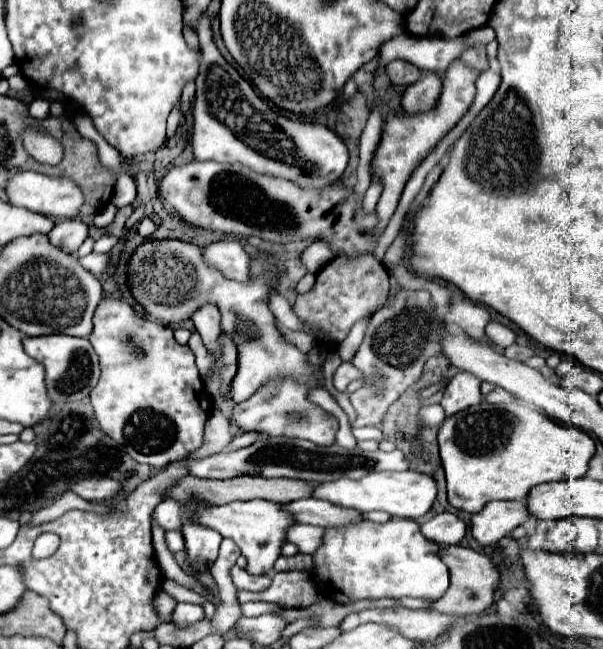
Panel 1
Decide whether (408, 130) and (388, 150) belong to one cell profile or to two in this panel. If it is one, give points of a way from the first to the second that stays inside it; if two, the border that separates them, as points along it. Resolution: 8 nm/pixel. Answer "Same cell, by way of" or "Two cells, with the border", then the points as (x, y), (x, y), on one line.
Same cell, by way of (394, 143)

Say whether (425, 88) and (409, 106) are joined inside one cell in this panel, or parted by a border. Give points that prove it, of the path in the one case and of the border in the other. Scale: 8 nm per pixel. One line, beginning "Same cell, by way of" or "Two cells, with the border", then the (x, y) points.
Same cell, by way of (413, 95)

